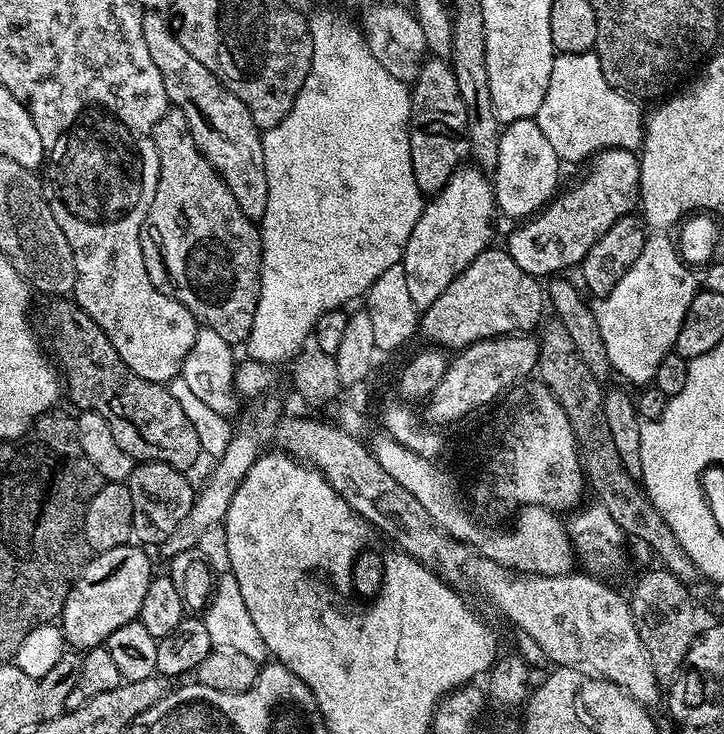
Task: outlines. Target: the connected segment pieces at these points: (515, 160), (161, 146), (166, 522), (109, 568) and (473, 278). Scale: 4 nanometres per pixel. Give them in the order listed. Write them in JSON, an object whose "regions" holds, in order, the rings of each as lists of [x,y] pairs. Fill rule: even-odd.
{"regions":[[[[518,119],[505,125],[499,138],[498,166],[492,176],[497,209],[517,220],[531,217],[555,195],[560,168],[562,162],[535,119]]],[[[169,107],[165,116],[154,126],[152,137],[154,146],[158,150],[160,177],[154,194],[154,202],[150,202],[150,210],[144,219],[143,228],[140,229],[142,258],[146,266],[146,274],[150,274],[150,282],[154,282],[154,286],[159,292],[182,302],[182,306],[186,306],[186,310],[190,310],[193,318],[203,327],[214,330],[214,334],[226,338],[228,344],[243,345],[252,332],[254,314],[258,310],[258,298],[260,297],[260,237],[253,229],[252,232],[248,229],[253,227],[254,222],[250,218],[246,218],[246,214],[242,214],[242,206],[238,206],[238,202],[234,198],[234,194],[230,194],[226,182],[222,182],[222,178],[216,173],[214,166],[210,166],[210,162],[206,162],[206,158],[198,150],[198,146],[194,142],[194,134],[190,134],[190,122],[186,122],[186,114],[182,114],[182,110]]],[[[157,460],[137,463],[129,474],[126,483],[130,490],[130,498],[134,502],[132,535],[141,545],[163,545],[164,540],[170,538],[174,530],[178,530],[186,514],[190,514],[194,487],[192,488],[191,482],[184,476],[187,475],[181,469],[169,464],[160,464]]],[[[129,542],[122,546],[114,546],[114,550],[95,553],[89,559],[88,565],[80,571],[80,577],[70,590],[64,603],[64,609],[58,617],[58,627],[64,634],[65,645],[76,650],[99,648],[118,630],[118,626],[126,626],[131,620],[137,619],[142,610],[142,598],[146,598],[146,590],[150,586],[154,575],[152,560],[144,552],[143,547]]],[[[489,246],[422,312],[418,332],[437,349],[468,350],[471,344],[479,346],[483,340],[495,336],[531,333],[532,327],[541,323],[544,308],[546,310],[546,292],[541,281],[526,274],[503,247]]]]}

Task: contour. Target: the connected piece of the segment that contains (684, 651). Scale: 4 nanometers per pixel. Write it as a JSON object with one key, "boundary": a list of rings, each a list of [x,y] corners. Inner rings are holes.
{"boundary":[[[656,566],[636,584],[630,595],[634,626],[638,626],[638,638],[650,654],[650,666],[654,666],[654,678],[662,686],[670,686],[676,680],[680,667],[692,649],[698,635],[696,628],[696,608],[692,605],[689,585],[684,584],[673,572],[663,566]]]}

